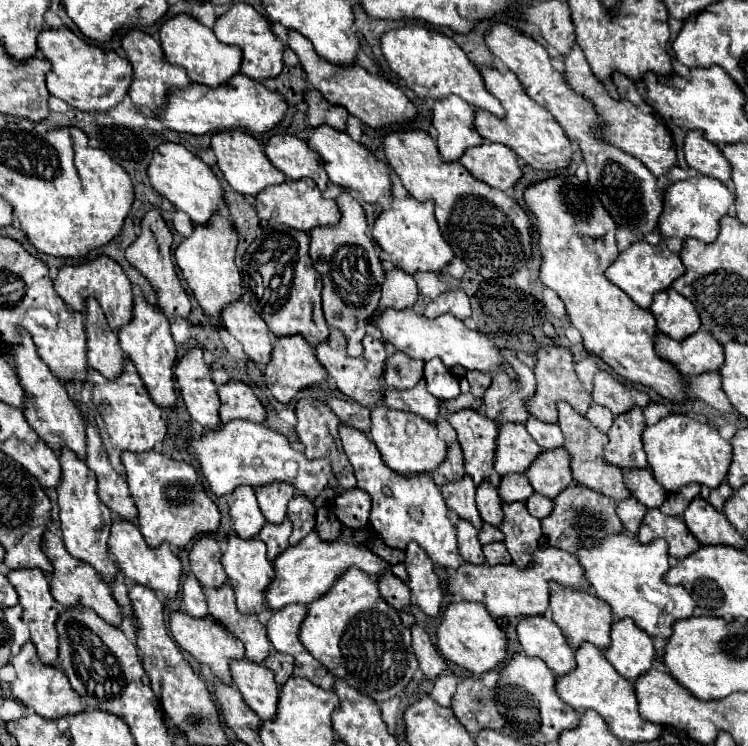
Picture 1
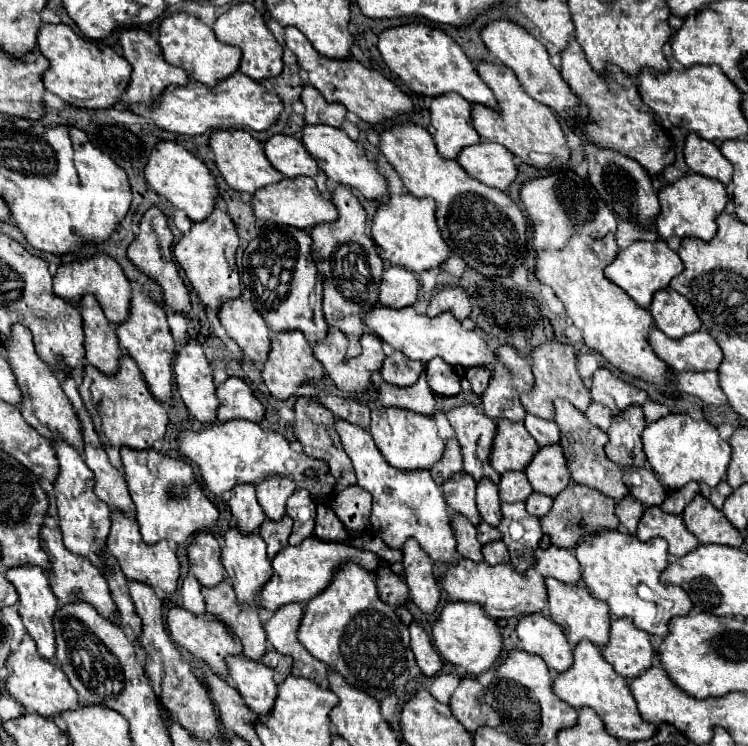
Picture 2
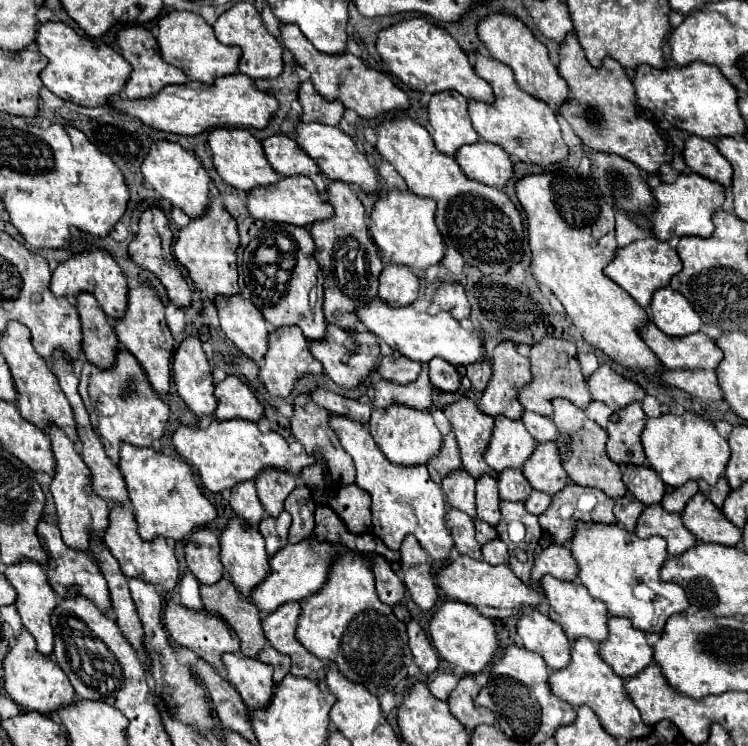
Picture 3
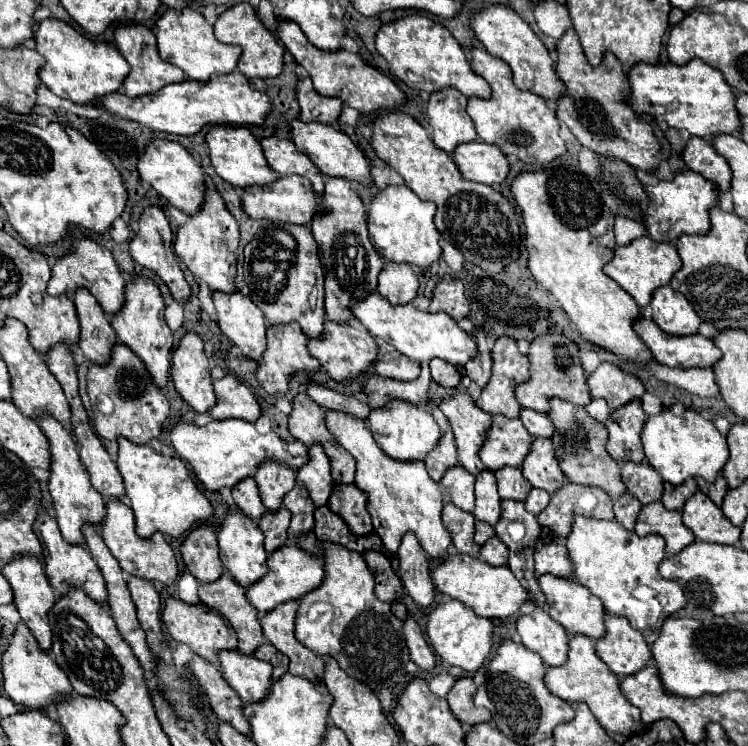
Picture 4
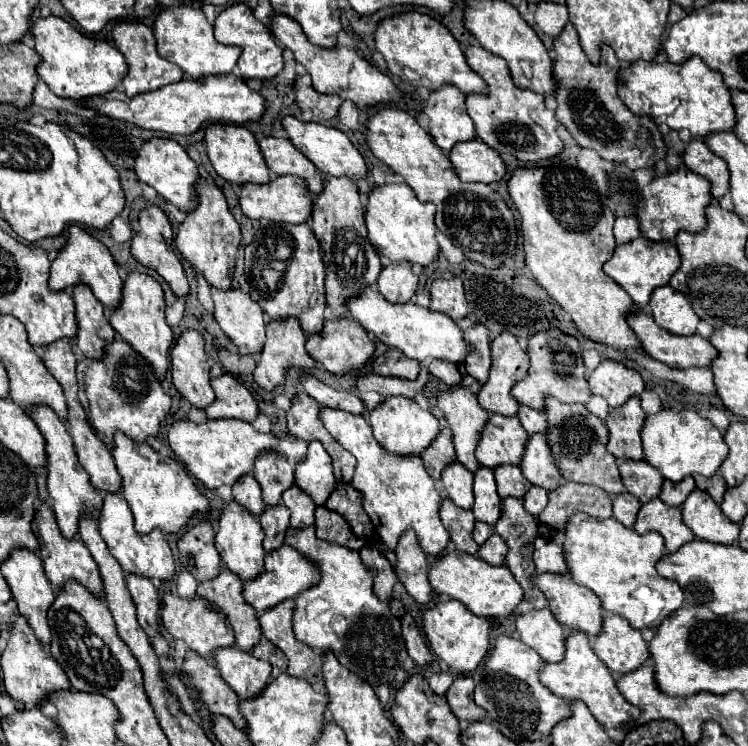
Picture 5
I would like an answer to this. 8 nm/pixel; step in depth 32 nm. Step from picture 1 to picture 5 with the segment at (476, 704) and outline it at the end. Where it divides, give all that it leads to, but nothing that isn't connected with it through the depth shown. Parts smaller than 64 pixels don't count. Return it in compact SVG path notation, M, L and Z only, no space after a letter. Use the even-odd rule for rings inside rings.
M458 676L446 692L446 700L448 700L452 712L458 718L468 720L468 722L474 722L474 720L480 720L482 716L486 716L484 708L476 706L472 694L474 694L474 680L470 676Z

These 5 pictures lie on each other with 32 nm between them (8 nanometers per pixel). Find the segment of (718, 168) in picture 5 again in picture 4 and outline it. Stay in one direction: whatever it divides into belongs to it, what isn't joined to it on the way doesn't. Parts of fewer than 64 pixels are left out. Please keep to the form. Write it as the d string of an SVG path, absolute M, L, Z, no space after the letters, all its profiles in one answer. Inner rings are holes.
M692 136L684 150L684 162L690 170L712 180L716 184L718 194L730 190L730 176L732 176L730 166L722 156L714 152L714 148L706 140Z

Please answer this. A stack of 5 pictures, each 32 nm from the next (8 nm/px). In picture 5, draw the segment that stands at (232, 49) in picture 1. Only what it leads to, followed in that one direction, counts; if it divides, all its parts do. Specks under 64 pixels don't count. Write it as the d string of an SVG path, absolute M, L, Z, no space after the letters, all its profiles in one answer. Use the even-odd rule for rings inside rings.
M166 6L158 12L154 22L154 36L158 42L158 52L166 60L178 64L182 72L190 78L200 76L216 76L216 74L230 74L236 68L240 48L226 46L216 42L212 34L212 24L206 20L204 12L192 6Z

